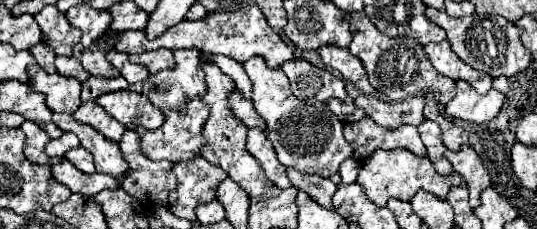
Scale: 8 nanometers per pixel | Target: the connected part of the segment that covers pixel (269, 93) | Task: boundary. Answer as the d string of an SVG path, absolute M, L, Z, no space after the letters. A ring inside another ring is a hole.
M252 56L244 62L244 70L252 80L252 102L256 112L264 118L268 140L274 144L278 160L284 166L298 168L300 172L320 174L330 178L338 172L340 164L352 156L352 146L342 136L342 122L328 110L326 102L298 100L288 84L288 78L280 68L270 68L260 56Z

